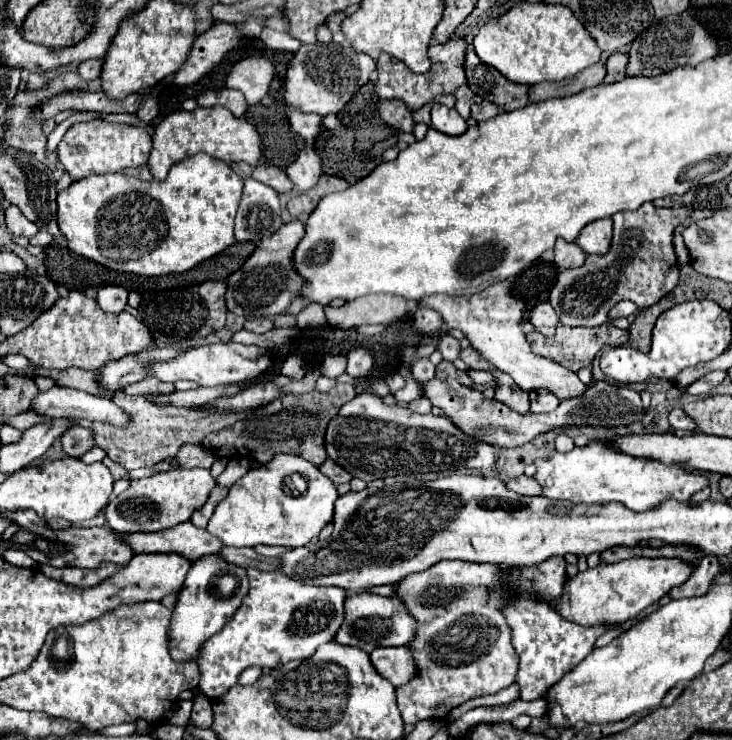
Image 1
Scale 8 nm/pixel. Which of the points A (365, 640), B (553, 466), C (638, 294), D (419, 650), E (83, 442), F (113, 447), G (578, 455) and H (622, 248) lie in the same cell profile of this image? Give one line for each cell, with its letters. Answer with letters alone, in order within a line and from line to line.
A
B G
C H
D
E
F

